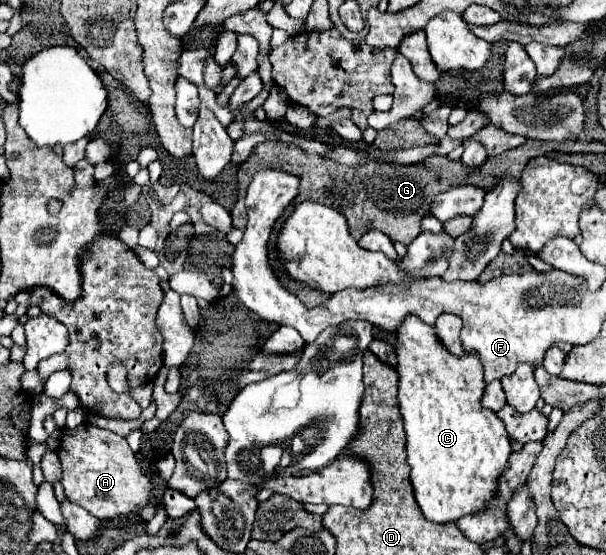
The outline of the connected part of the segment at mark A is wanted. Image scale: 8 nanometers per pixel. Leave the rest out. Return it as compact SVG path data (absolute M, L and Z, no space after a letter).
M89 423L79 425L77 429L67 429L57 451L63 465L63 487L71 503L81 505L97 519L123 517L133 511L139 511L145 521L155 515L155 499L151 495L151 481L137 465L131 447L125 437L115 435L113 431L93 427Z

